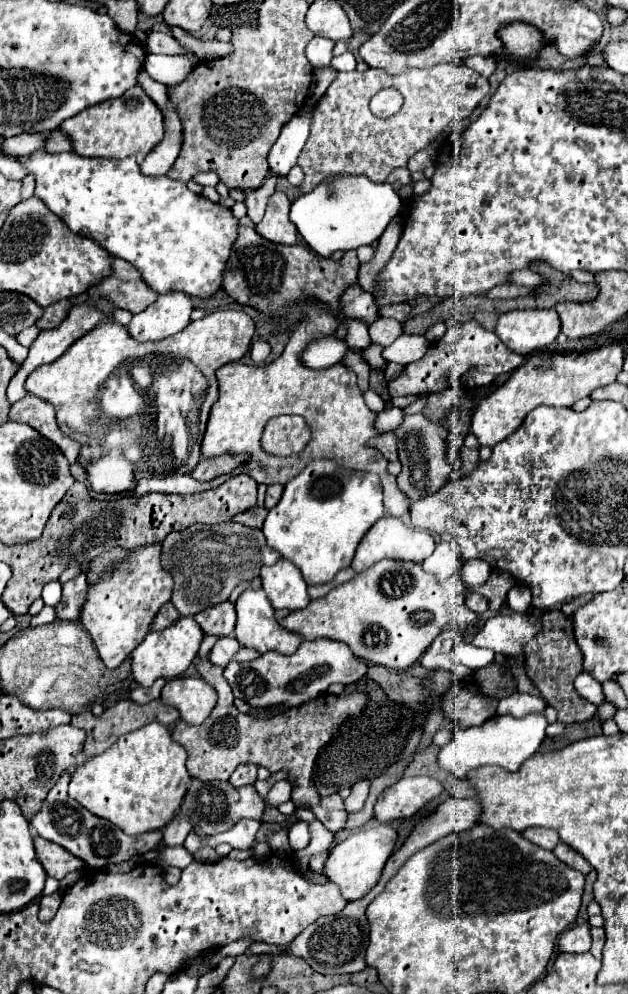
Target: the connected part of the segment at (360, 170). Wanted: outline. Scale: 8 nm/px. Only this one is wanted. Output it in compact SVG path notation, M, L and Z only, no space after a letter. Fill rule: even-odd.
M462 63L406 69L398 75L388 75L382 69L338 73L314 109L312 131L298 157L298 165L306 175L300 185L300 193L312 191L322 181L340 173L386 181L392 169L404 167L412 155L428 147L452 121L468 119L468 115L486 97L488 89L488 79ZM386 87L396 87L404 97L404 105L396 115L378 119L372 115L368 101Z

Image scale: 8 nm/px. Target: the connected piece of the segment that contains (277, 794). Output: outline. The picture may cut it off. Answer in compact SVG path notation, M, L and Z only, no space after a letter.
M284 779L284 781L278 781L278 783L270 789L266 801L268 801L272 807L276 807L276 805L280 805L280 803L284 803L284 801L290 801L290 795L292 795L292 781Z

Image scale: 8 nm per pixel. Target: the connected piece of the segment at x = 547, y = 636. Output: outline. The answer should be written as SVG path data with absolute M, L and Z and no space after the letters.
M558 609L546 611L542 615L540 631L526 645L526 675L538 687L538 691L546 697L548 705L552 705L558 711L558 721L562 721L564 725L582 723L596 715L596 705L588 703L574 689L576 669L568 667L568 665L582 665L582 663L584 663L584 657L580 653L580 647L574 641L572 621Z

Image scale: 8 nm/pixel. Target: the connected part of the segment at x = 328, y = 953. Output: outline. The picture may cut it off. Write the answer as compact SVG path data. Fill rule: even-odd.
M336 913L324 915L312 925L308 925L292 943L288 953L306 959L312 969L322 975L336 975L336 973L356 973L366 967L366 947L368 947L368 921L366 913Z

